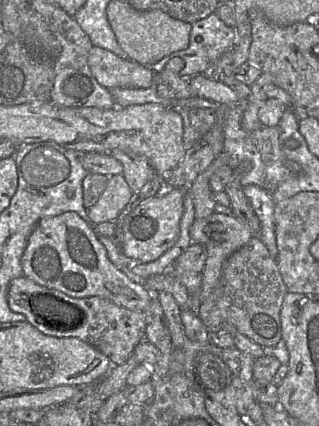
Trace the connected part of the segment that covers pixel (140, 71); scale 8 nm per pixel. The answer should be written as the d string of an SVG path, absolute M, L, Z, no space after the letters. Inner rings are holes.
M101 47L89 51L88 64L95 79L105 88L149 88L153 71L128 57L122 58Z

